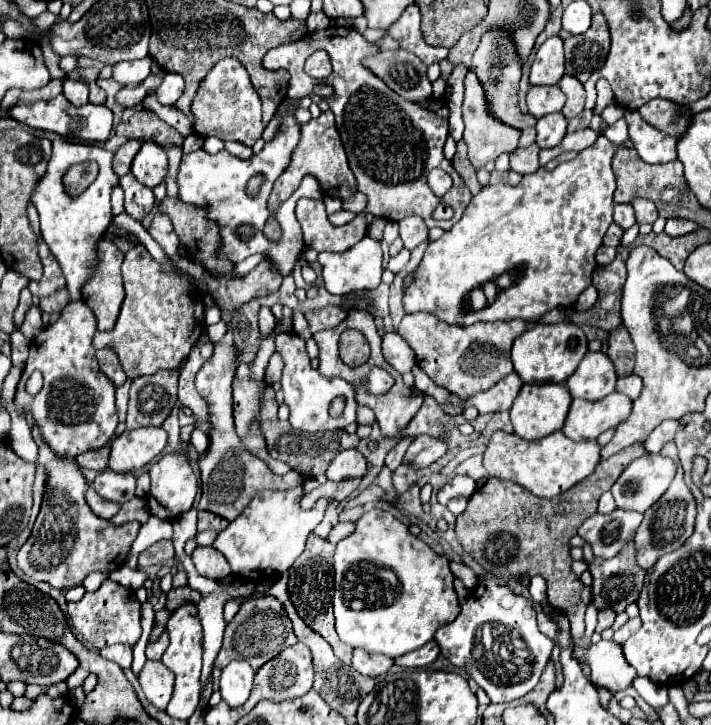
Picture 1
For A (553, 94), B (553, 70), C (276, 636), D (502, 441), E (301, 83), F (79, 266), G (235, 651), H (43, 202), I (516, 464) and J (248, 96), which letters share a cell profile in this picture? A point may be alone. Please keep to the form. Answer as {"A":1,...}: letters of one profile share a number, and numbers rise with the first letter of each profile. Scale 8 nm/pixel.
{"A":1,"B":2,"C":3,"D":4,"E":5,"F":6,"G":3,"H":6,"I":4,"J":7}

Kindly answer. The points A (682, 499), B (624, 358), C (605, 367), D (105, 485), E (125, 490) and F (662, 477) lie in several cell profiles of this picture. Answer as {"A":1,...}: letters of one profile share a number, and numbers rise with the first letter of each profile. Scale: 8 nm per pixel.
{"A":1,"B":2,"C":3,"D":4,"E":4,"F":5}

